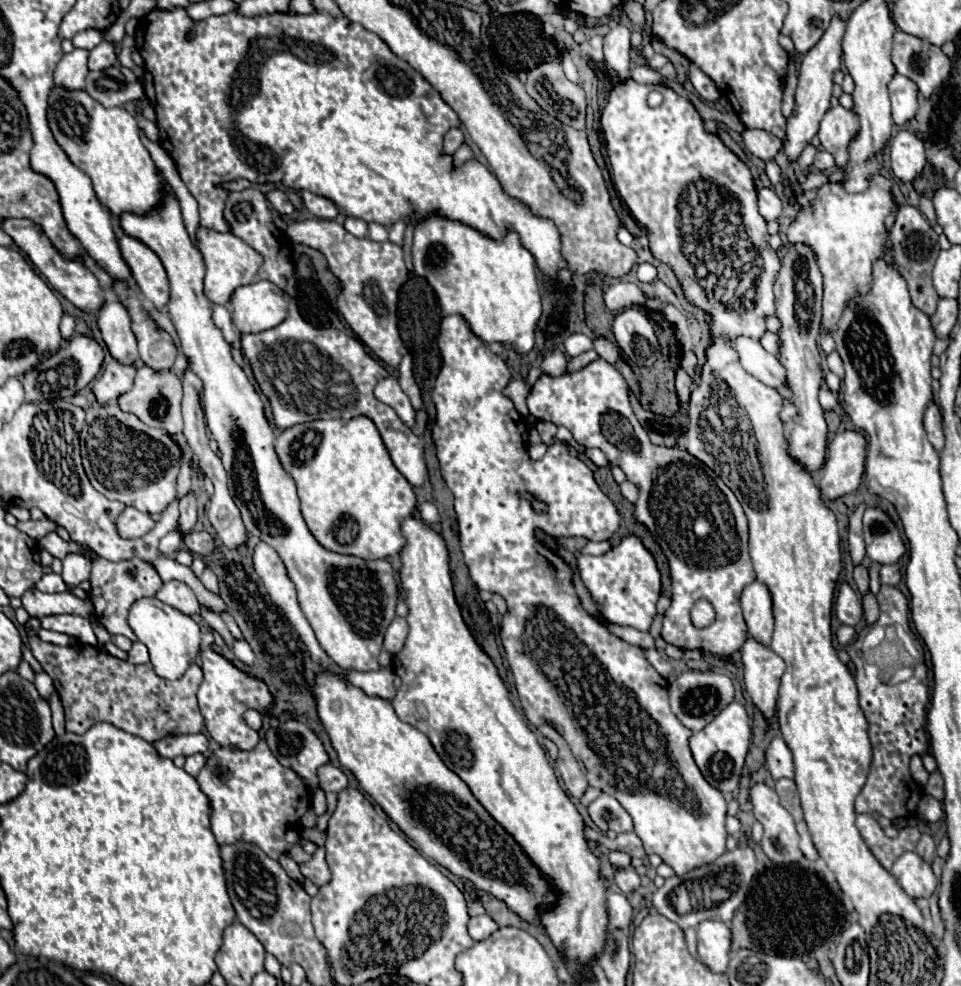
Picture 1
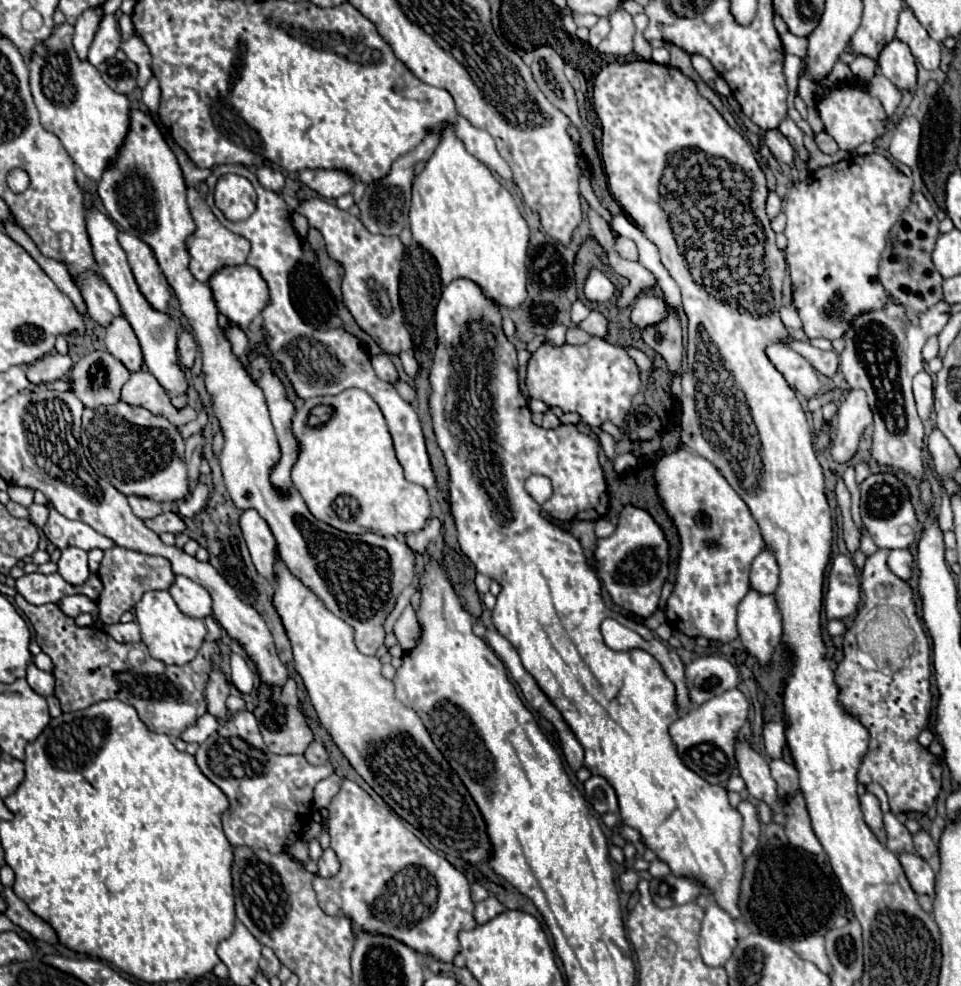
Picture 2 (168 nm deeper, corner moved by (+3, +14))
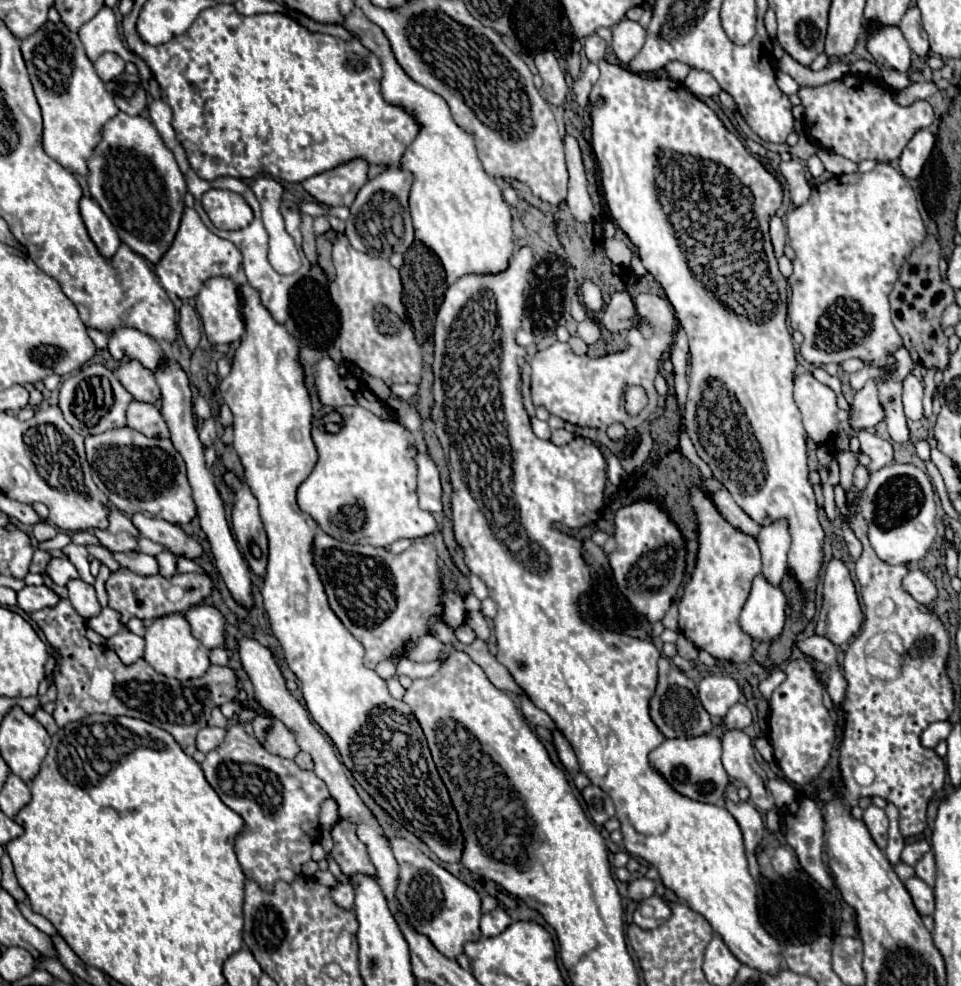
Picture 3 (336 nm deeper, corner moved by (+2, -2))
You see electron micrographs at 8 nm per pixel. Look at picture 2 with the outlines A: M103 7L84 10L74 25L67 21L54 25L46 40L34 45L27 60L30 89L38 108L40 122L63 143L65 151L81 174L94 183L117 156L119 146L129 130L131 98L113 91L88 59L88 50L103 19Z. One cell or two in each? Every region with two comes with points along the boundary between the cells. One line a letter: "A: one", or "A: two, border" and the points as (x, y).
A: two, border (74, 25), (72, 46), (81, 59), (87, 59)

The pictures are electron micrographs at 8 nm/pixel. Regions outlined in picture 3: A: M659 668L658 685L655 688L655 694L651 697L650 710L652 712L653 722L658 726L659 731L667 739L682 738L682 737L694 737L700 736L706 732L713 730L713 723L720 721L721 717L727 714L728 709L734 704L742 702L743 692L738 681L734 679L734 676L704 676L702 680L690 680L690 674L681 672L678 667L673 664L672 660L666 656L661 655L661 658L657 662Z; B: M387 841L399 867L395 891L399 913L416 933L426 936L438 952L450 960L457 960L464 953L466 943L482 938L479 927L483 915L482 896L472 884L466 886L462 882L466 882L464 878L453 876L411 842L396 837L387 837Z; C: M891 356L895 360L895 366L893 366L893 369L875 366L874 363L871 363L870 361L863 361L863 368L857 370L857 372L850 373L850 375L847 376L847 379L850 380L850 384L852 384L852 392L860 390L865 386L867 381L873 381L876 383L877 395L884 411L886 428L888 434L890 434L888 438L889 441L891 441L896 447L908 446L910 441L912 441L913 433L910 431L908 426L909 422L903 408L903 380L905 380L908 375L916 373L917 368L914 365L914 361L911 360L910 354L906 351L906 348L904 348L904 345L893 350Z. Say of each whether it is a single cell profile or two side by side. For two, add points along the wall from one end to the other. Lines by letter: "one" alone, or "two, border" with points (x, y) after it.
A: two, border (697, 682), (699, 702), (715, 720)
B: one
C: one

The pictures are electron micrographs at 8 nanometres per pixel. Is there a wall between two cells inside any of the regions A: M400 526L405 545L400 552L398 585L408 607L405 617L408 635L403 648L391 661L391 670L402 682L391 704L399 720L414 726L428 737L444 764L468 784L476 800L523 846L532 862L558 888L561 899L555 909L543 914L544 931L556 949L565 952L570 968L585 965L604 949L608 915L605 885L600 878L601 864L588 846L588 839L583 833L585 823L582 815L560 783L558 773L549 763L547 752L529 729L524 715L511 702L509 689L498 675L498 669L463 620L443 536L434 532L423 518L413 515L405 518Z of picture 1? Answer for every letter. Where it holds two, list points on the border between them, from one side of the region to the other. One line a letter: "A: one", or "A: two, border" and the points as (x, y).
A: one

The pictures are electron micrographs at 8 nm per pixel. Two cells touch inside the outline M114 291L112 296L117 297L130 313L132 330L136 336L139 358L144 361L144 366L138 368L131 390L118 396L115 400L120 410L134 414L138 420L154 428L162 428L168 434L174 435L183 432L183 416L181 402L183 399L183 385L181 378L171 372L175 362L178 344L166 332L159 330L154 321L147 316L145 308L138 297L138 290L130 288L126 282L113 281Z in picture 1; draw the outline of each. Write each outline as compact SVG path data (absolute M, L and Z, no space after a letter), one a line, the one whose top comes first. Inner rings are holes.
M113 281L112 296L117 297L130 313L132 330L136 336L139 358L154 370L171 369L175 362L178 344L166 332L159 330L147 316L138 297L138 290L130 288L126 282Z
M144 364L142 368L138 368L131 390L118 396L115 401L120 410L134 414L146 426L162 428L168 434L174 435L183 432L182 399L183 385L181 378L176 373L172 373L171 369L154 370Z

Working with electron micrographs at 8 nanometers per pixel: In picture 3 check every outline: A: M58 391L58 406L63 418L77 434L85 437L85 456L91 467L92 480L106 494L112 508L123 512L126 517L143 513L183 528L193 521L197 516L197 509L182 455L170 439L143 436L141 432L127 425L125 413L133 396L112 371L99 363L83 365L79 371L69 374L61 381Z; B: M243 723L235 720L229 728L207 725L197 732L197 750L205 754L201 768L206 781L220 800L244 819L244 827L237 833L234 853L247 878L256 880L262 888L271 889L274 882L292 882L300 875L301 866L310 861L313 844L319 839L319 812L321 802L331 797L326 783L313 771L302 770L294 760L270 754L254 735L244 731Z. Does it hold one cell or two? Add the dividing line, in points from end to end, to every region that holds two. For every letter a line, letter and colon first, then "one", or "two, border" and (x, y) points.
A: two, border (126, 425), (112, 427), (106, 431), (85, 437)
B: two, border (227, 729), (222, 741), (205, 754)

